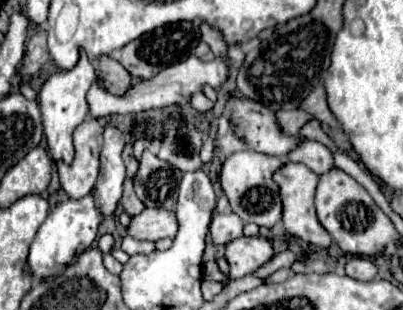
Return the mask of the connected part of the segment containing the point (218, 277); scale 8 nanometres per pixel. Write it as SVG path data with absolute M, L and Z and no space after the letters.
M206 261L204 263L204 279L210 279L210 281L218 281L218 283L228 283L230 277L224 275L220 269L218 269L218 263L216 261Z

